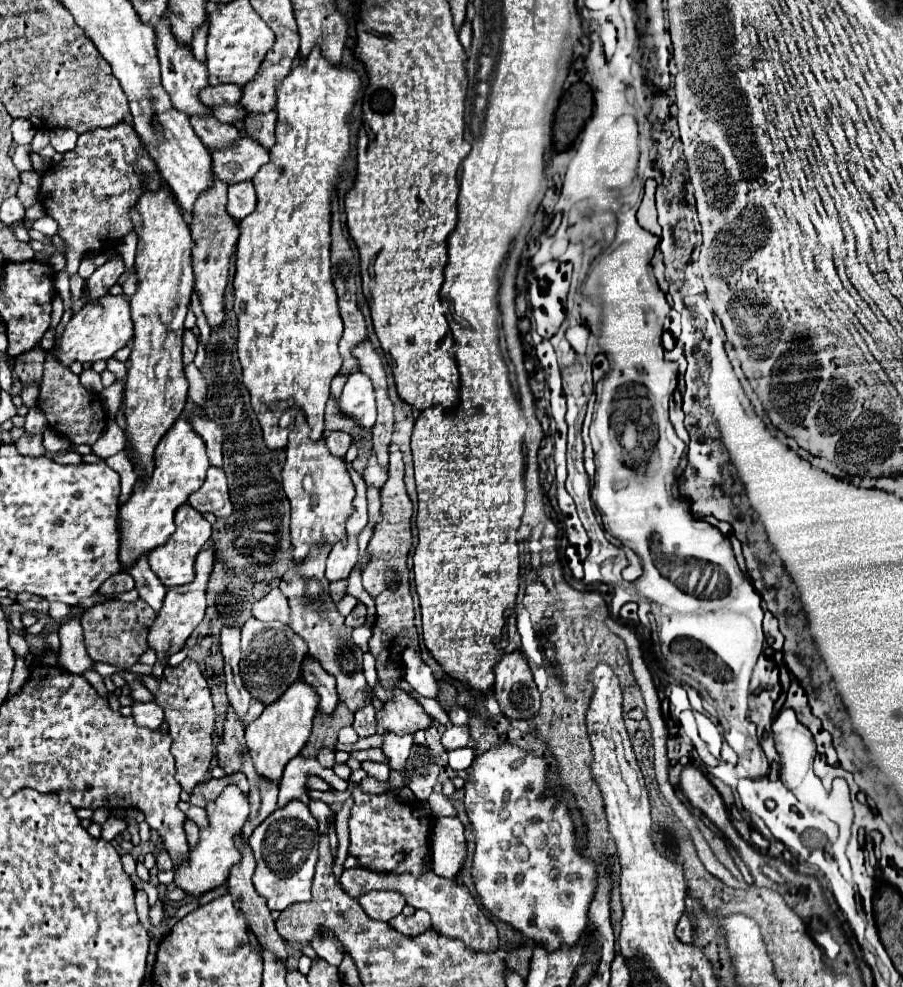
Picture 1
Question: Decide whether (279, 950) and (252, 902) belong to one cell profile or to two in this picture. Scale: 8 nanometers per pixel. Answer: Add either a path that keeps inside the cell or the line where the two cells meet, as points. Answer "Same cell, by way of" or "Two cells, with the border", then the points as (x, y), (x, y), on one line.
Same cell, by way of (274, 945), (269, 927)

